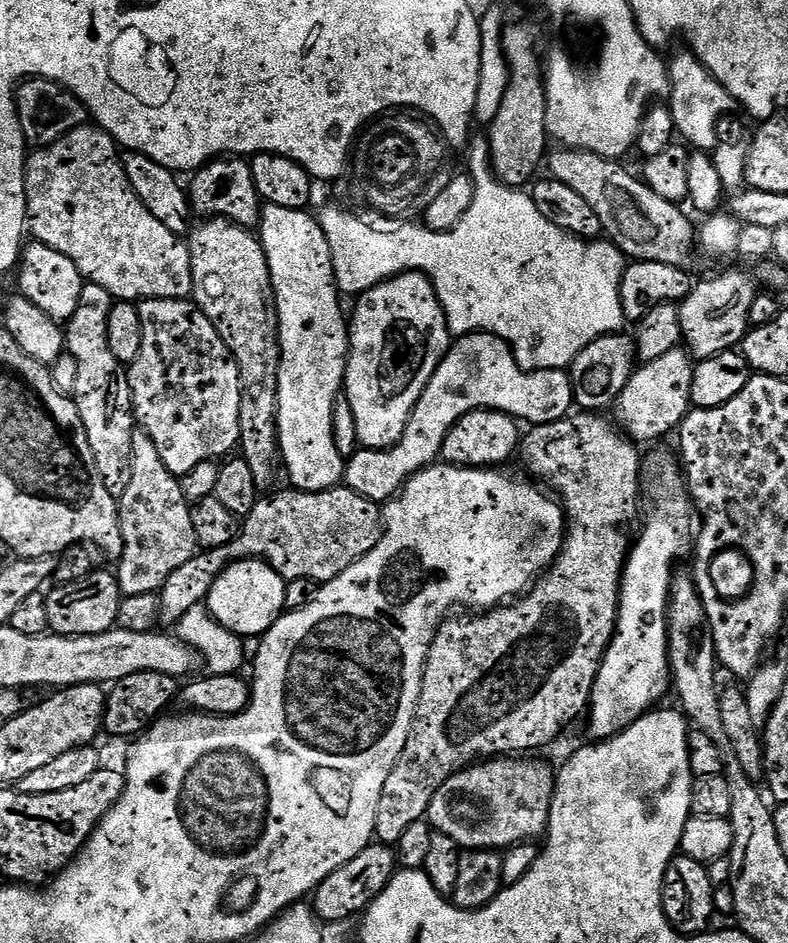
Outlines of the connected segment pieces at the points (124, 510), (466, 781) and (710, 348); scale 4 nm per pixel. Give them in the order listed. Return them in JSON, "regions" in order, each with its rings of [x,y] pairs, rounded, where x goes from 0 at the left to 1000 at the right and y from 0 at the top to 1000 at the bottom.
{"regions":[[[[181,456],[170,460],[165,515],[160,515],[160,524],[151,526],[150,538],[157,586],[150,592],[152,603],[146,603],[145,610],[152,627],[159,633],[202,629],[216,609],[250,589],[251,578],[242,554],[245,536],[236,528],[228,509],[211,498],[201,473]]],[[[627,804],[575,819],[556,842],[551,842],[542,869],[552,881],[571,884],[585,900],[643,901],[694,883],[704,841],[702,815],[679,810],[675,804]]],[[[919,288],[905,297],[893,297],[890,301],[887,298],[878,311],[862,319],[867,364],[885,383],[943,366],[952,351],[952,324],[957,324],[957,316],[962,313],[961,298],[951,290],[949,293],[944,288]]]]}

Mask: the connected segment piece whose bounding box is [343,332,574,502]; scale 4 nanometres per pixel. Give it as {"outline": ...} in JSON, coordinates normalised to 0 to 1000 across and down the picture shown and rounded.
{"outline":[[[598,352],[595,356],[582,357],[570,369],[563,383],[551,392],[541,414],[530,422],[525,435],[518,440],[518,451],[510,464],[497,475],[478,477],[462,475],[448,484],[440,485],[435,512],[466,530],[491,532],[504,525],[518,512],[520,506],[536,497],[555,491],[561,473],[566,469],[566,460],[591,439],[621,433],[624,437],[641,437],[656,446],[679,452],[714,445],[727,436],[726,400],[720,393],[709,390],[690,390],[687,394],[668,394],[657,388],[650,374],[650,368],[637,358],[622,355],[621,352]]]}

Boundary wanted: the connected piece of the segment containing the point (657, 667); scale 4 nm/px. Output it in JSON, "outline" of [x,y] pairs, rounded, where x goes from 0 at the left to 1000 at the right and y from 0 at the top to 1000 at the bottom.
{"outline":[[[821,480],[815,492],[815,505],[820,510],[820,522],[827,525],[827,544],[821,544],[820,555],[810,572],[797,587],[792,598],[792,609],[787,615],[787,649],[782,652],[782,670],[772,688],[766,691],[766,701],[756,716],[751,729],[751,741],[744,755],[746,776],[753,786],[775,785],[787,775],[797,772],[811,759],[831,752],[843,737],[849,737],[853,725],[853,708],[848,704],[848,625],[853,622],[858,594],[874,589],[881,577],[881,536],[873,524],[873,514],[868,508],[868,497],[859,480]]]}

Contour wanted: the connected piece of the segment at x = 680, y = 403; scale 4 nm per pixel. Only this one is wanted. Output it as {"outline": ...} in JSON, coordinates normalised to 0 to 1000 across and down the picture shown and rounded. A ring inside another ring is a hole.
{"outline":[[[867,368],[830,380],[830,384],[812,386],[803,394],[794,414],[783,422],[779,429],[779,445],[793,462],[808,472],[819,473],[826,467],[838,467],[862,455],[873,442],[878,426],[878,406],[881,405],[881,382]]]}

